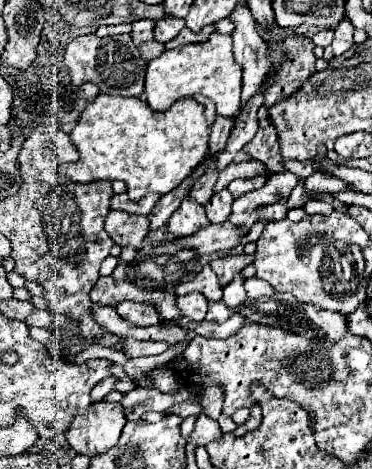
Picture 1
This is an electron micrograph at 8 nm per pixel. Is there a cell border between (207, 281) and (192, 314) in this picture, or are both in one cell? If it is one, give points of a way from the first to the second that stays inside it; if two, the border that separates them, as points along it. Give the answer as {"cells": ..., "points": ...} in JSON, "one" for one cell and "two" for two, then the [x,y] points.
{"cells":"two","points":[[176,296],[182,296],[197,291],[201,292],[201,294],[205,296],[205,298],[209,301]]}

